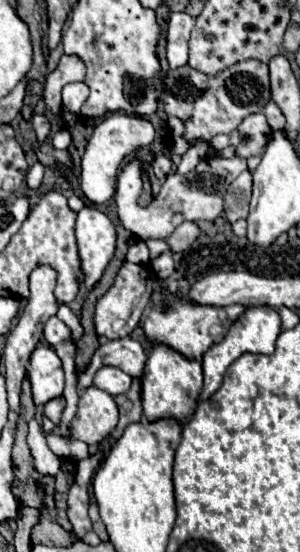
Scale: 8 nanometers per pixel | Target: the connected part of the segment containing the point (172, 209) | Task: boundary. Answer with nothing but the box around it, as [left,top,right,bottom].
[116,158,246,240]

